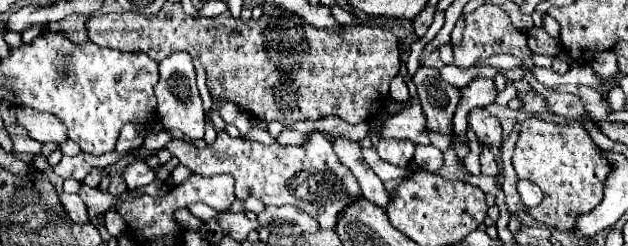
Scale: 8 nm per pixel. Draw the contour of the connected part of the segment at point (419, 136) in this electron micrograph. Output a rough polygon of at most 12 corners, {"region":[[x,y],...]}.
{"region":[[420,104],[390,116],[380,138],[430,144]]}

